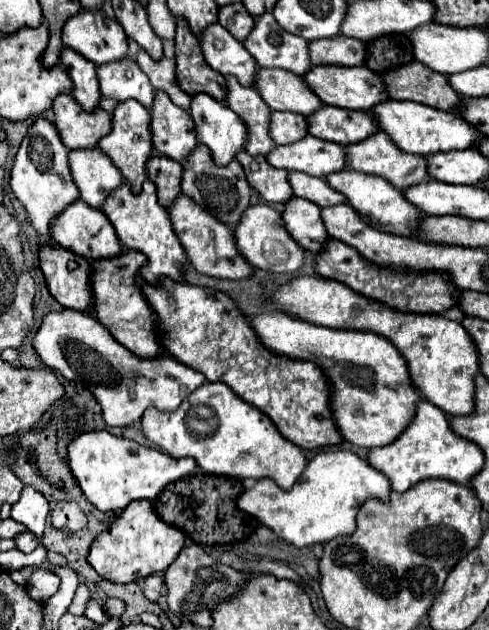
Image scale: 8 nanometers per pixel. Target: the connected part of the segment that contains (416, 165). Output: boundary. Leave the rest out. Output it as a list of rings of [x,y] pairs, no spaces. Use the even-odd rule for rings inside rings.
[[[377,131],[371,137],[345,147],[345,163],[347,163],[347,167],[351,167],[355,171],[363,171],[363,173],[371,173],[371,175],[381,175],[383,179],[387,179],[397,189],[405,189],[409,185],[415,185],[415,183],[421,183],[421,181],[429,179],[425,157],[409,155],[409,153],[397,149],[393,145],[393,141],[383,131]]]

